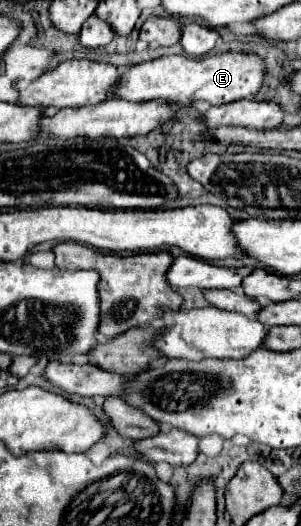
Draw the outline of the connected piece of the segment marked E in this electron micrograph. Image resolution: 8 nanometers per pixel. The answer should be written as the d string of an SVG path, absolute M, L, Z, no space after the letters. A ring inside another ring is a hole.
M222 53L214 57L186 57L168 55L154 61L146 61L126 69L116 95L128 101L150 101L166 99L174 105L192 105L194 101L208 101L210 105L224 105L238 99L254 97L266 77L266 63L254 53Z

